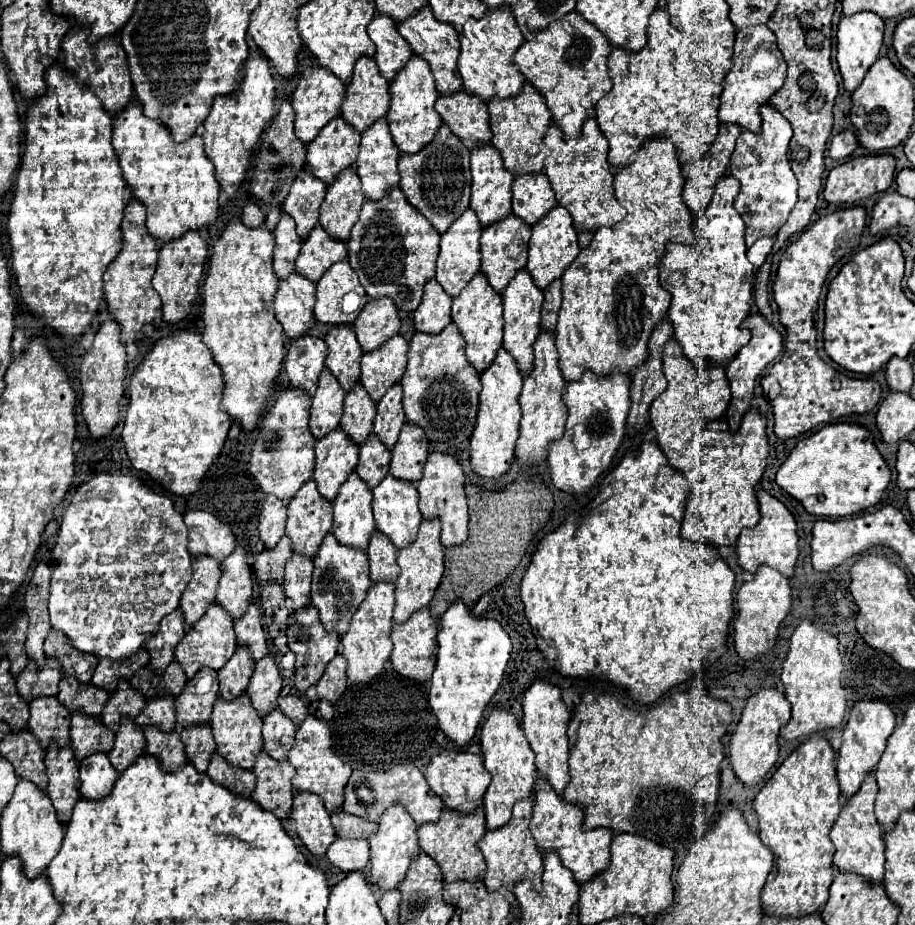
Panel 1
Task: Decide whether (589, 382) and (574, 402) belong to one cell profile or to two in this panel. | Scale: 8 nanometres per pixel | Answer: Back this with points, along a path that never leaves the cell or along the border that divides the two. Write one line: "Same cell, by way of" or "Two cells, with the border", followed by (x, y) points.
Same cell, by way of (585, 387), (572, 391)

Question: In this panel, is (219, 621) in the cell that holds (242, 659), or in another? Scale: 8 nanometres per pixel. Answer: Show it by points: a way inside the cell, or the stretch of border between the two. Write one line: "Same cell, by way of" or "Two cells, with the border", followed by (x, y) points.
Two cells, with the border (218, 672), (226, 664), (226, 661), (228, 661), (228, 659), (230, 659), (230, 657), (234, 655), (234, 653), (236, 652), (236, 647), (239, 644)

